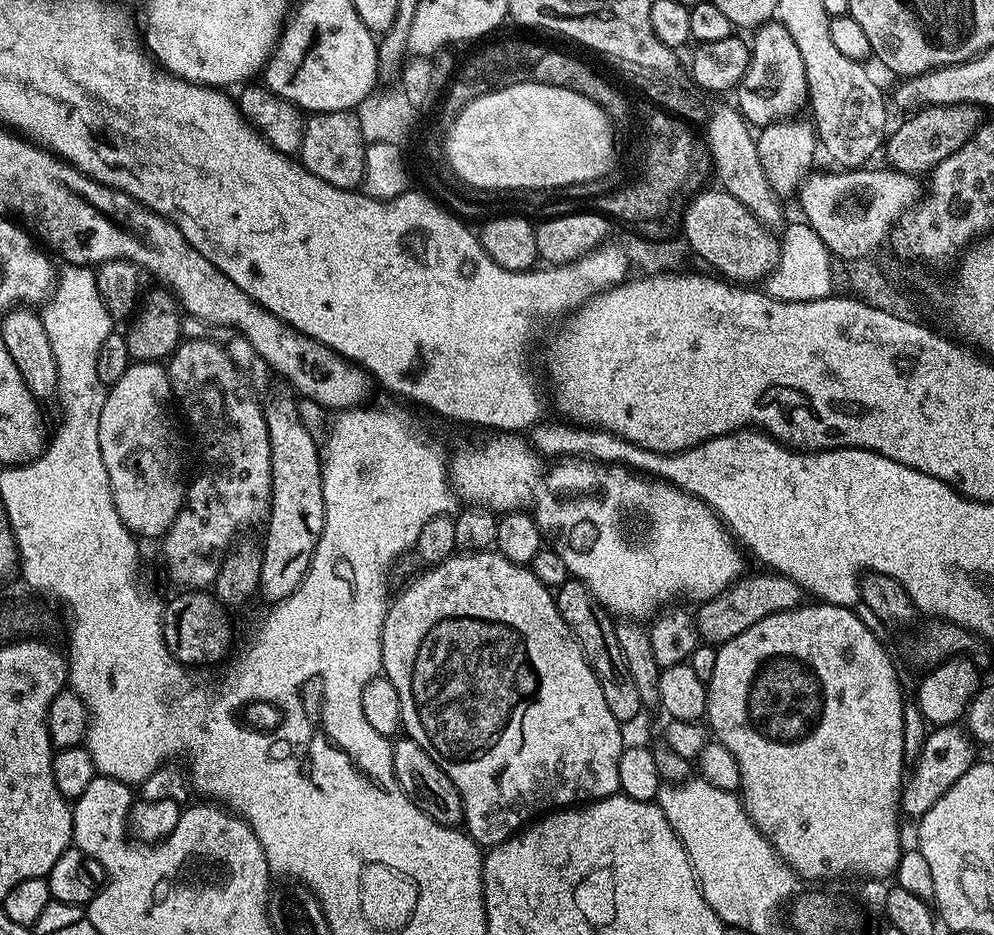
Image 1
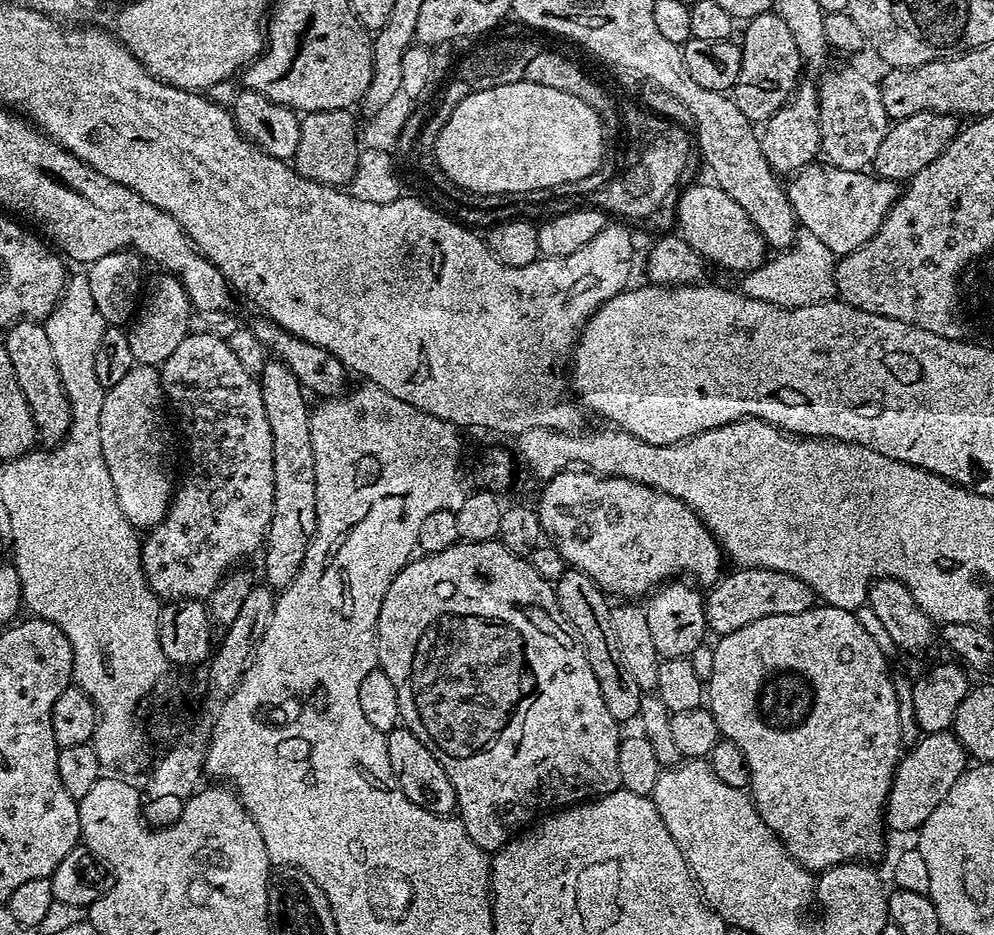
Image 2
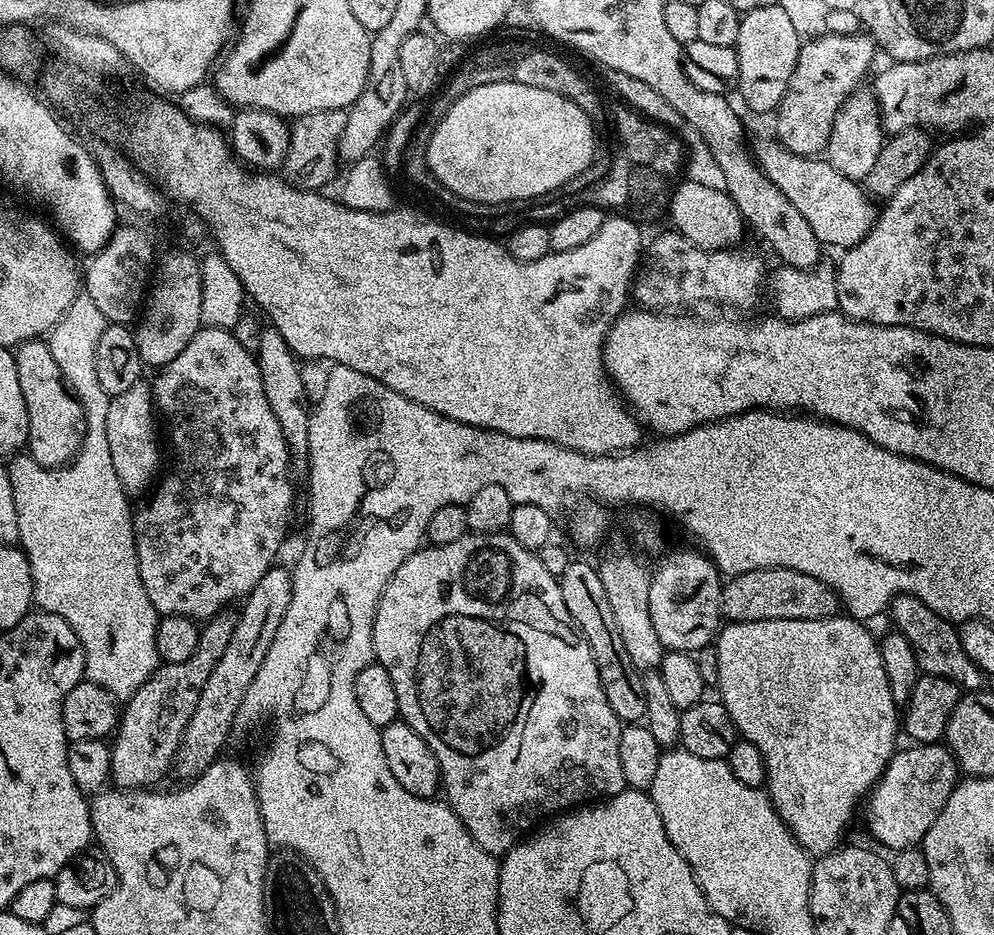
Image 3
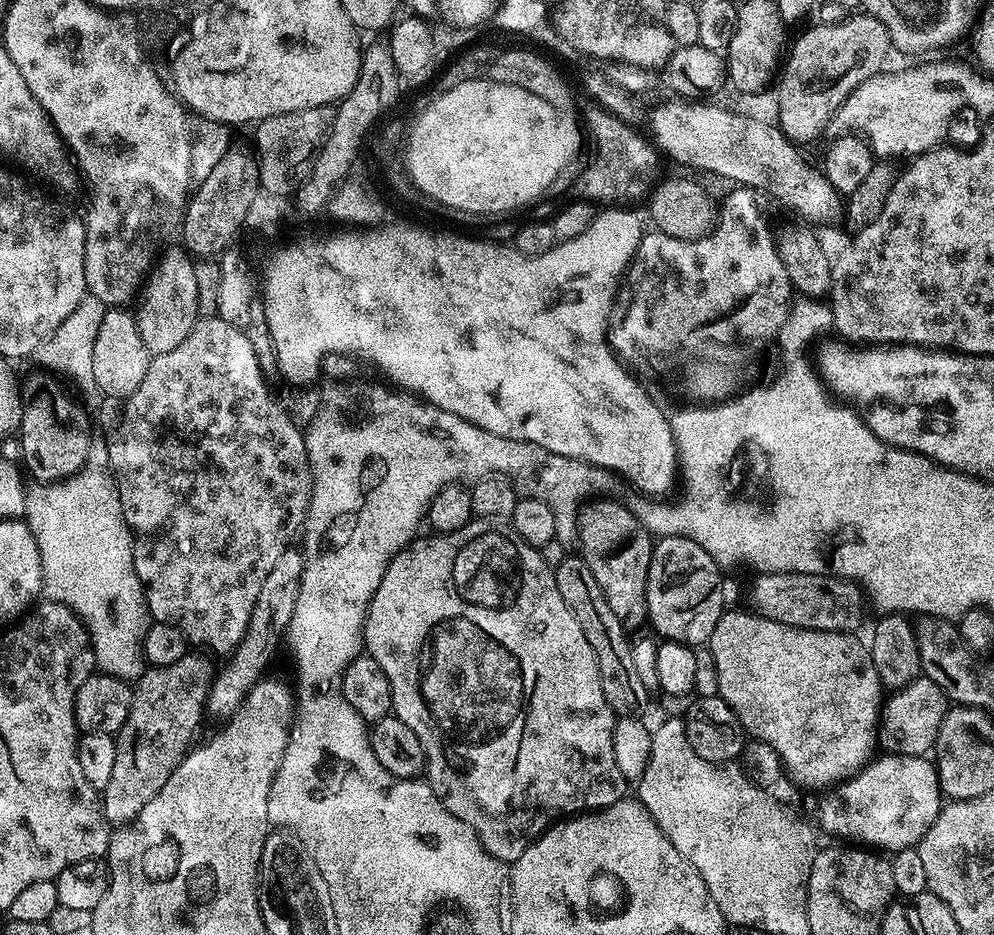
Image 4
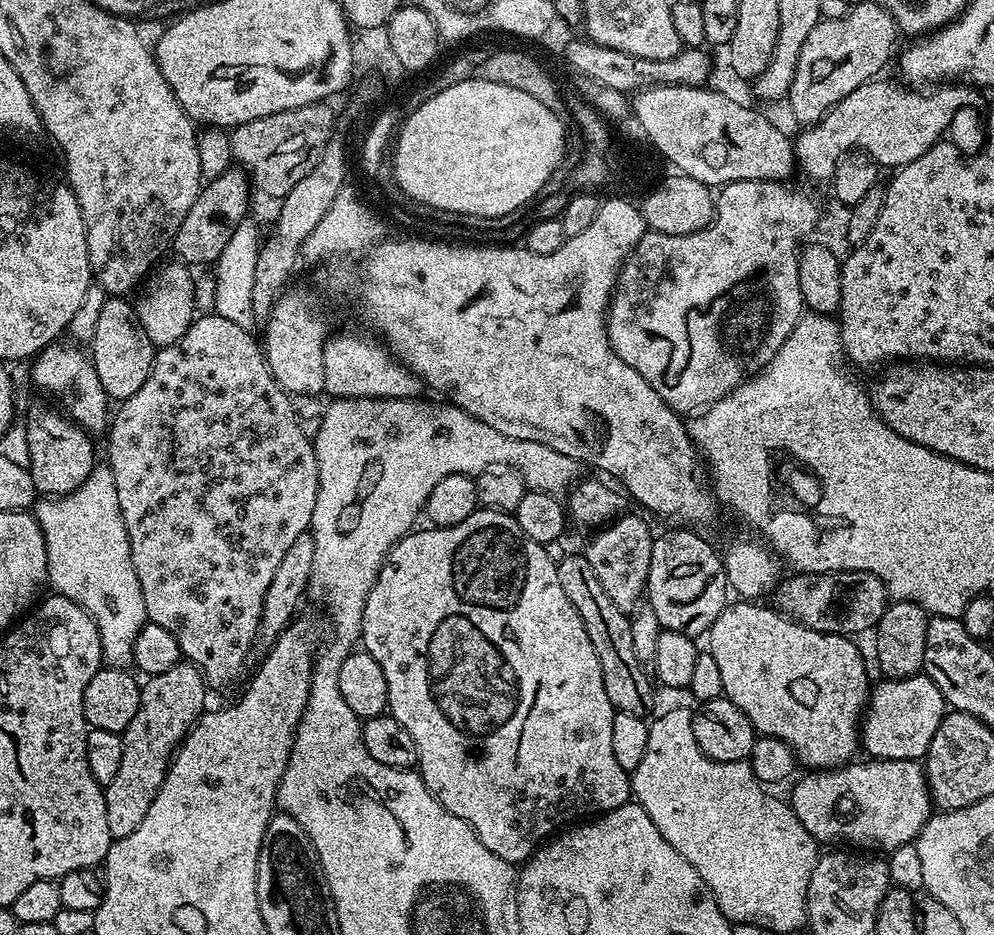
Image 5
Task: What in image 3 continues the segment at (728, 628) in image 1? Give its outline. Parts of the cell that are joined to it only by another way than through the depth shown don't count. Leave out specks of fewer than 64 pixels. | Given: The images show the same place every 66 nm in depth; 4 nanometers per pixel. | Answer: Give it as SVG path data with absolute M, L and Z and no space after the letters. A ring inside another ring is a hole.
M759 568L733 576L723 585L720 610L728 622L763 620L821 620L839 613L839 596L828 584L789 568Z

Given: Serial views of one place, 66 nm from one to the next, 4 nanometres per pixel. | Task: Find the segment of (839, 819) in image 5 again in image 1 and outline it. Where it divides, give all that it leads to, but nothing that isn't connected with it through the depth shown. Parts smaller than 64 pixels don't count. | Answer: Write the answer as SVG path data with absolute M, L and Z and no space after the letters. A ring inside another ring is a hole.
M961 723L937 725L931 729L923 747L922 754L915 761L914 774L909 777L901 795L903 811L908 815L921 816L934 804L972 766L977 763L977 743L973 735L962 728Z

